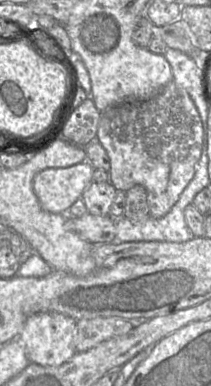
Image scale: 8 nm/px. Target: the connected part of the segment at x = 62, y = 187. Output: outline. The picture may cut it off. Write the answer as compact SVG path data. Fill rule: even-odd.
M87 160L62 168L46 168L38 172L33 179L33 191L43 209L52 213L67 214L68 209L81 198L87 186L93 182L94 167Z

